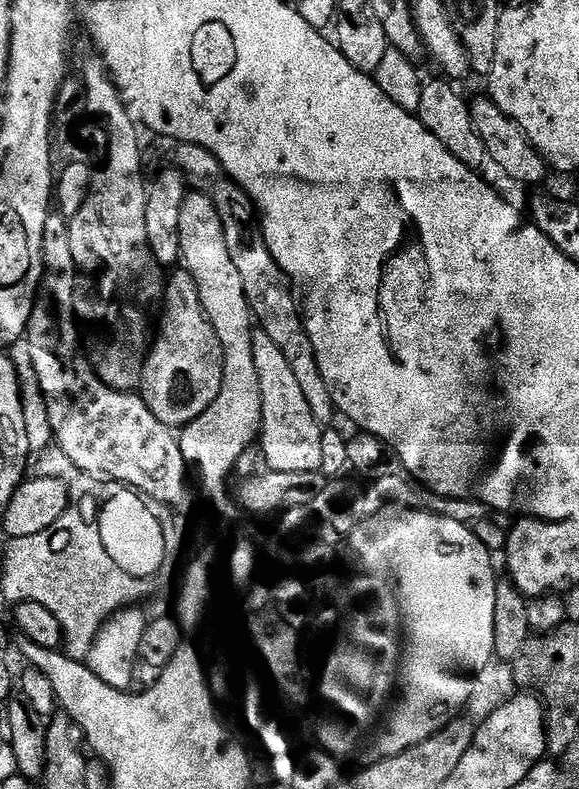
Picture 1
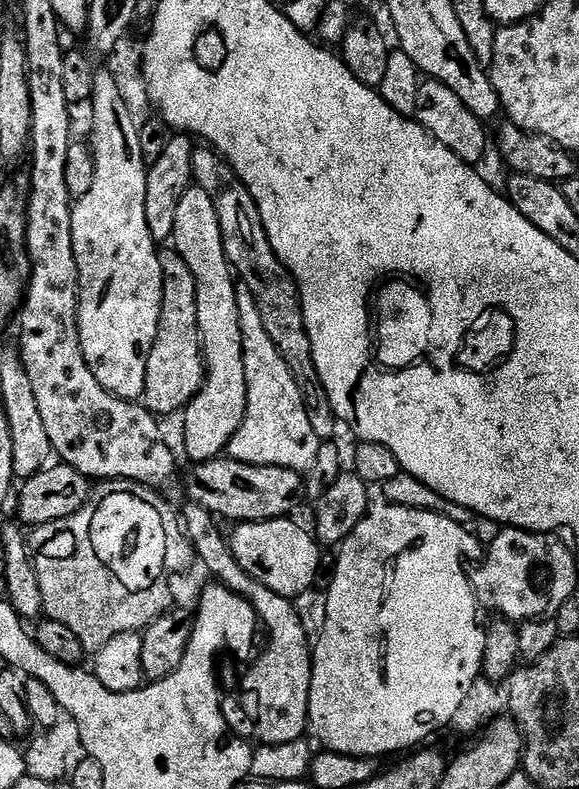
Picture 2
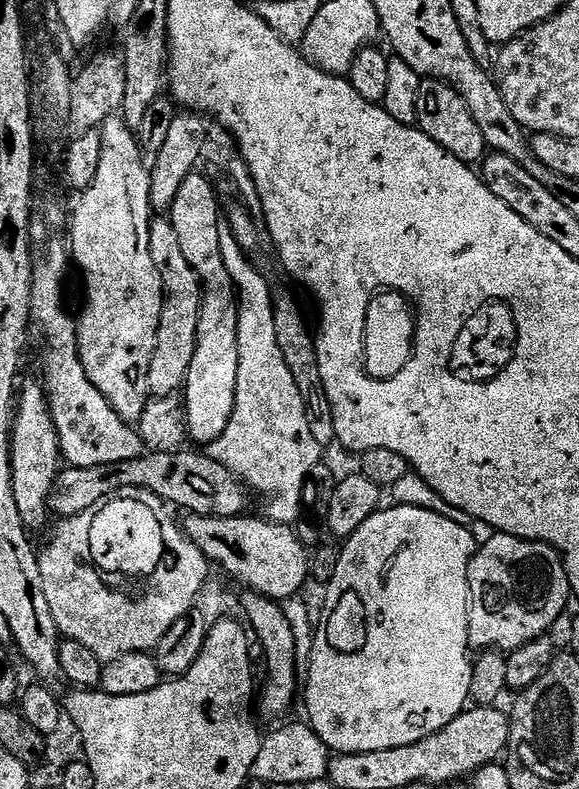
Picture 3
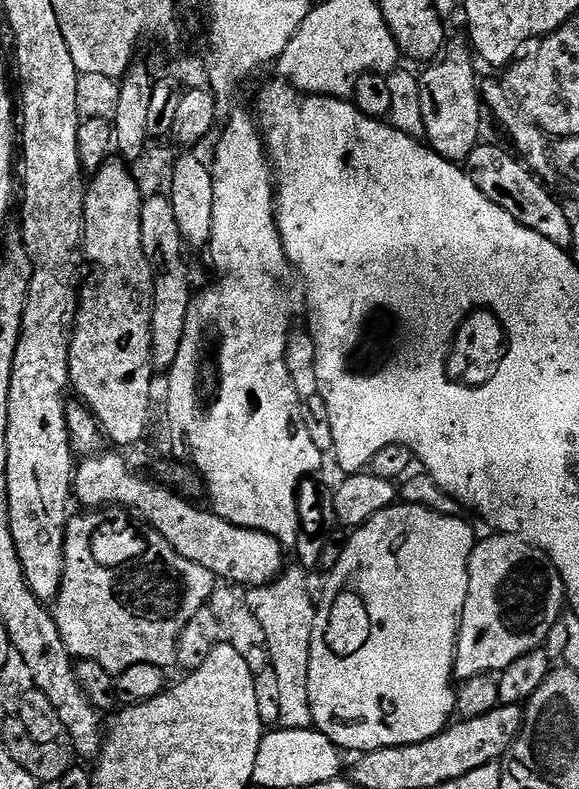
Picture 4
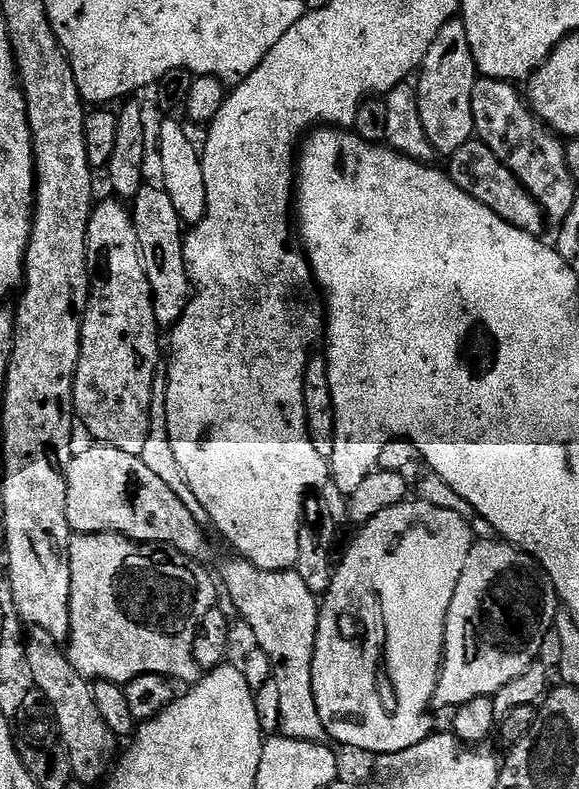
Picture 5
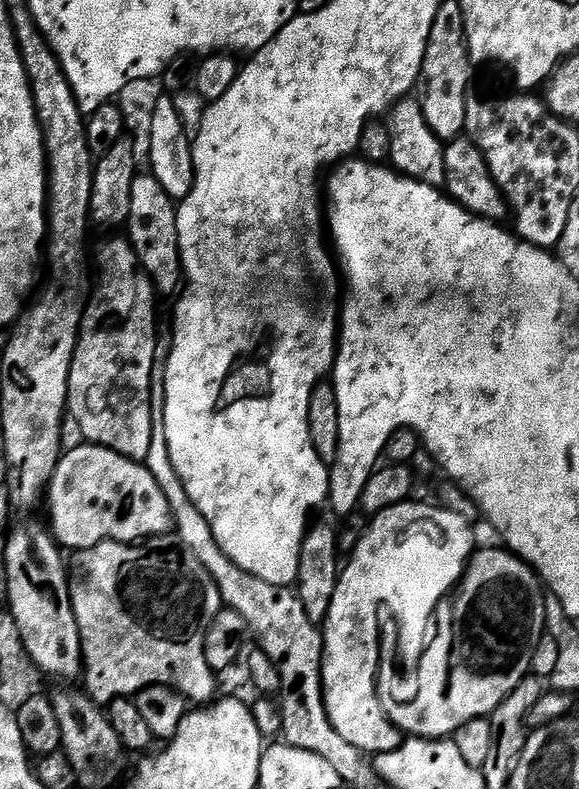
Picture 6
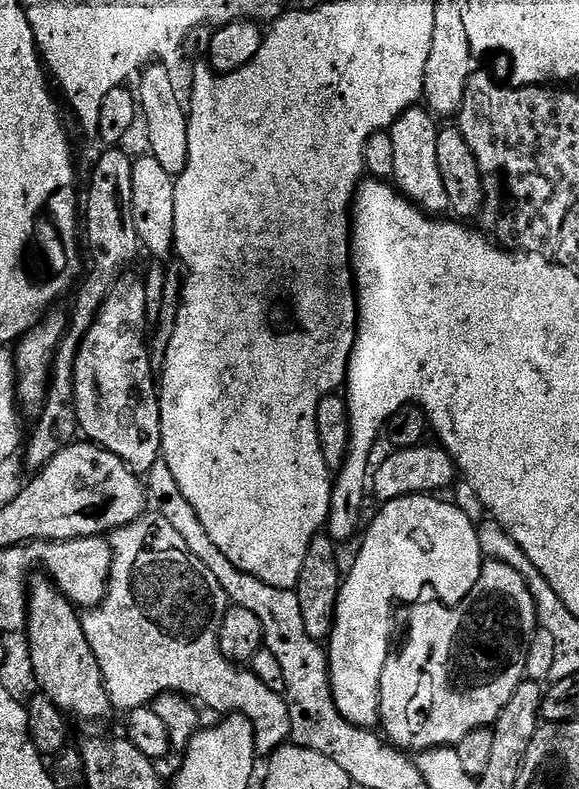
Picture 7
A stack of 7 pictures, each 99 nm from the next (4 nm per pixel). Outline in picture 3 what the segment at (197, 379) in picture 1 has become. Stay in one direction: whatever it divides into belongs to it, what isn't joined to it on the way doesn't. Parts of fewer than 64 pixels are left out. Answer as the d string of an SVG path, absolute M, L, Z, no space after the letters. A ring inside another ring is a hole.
M153 219L150 226L150 258L158 266L164 287L164 305L160 315L160 325L156 335L154 358L150 362L148 391L153 397L171 397L183 389L188 378L190 362L196 349L196 331L200 317L200 293L202 285L198 274L190 262L182 255L182 245L178 243L178 233L171 219Z

